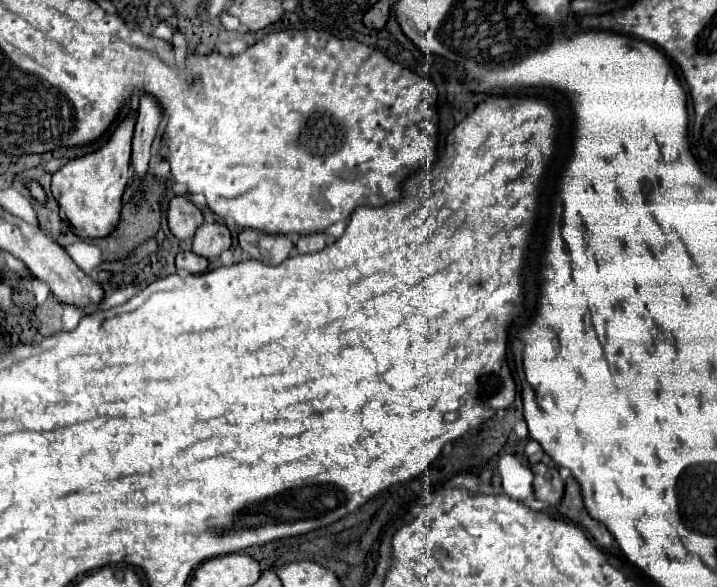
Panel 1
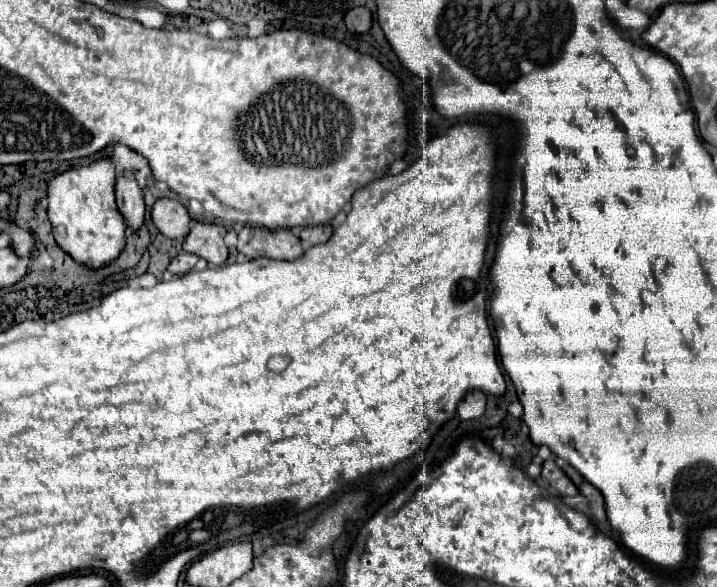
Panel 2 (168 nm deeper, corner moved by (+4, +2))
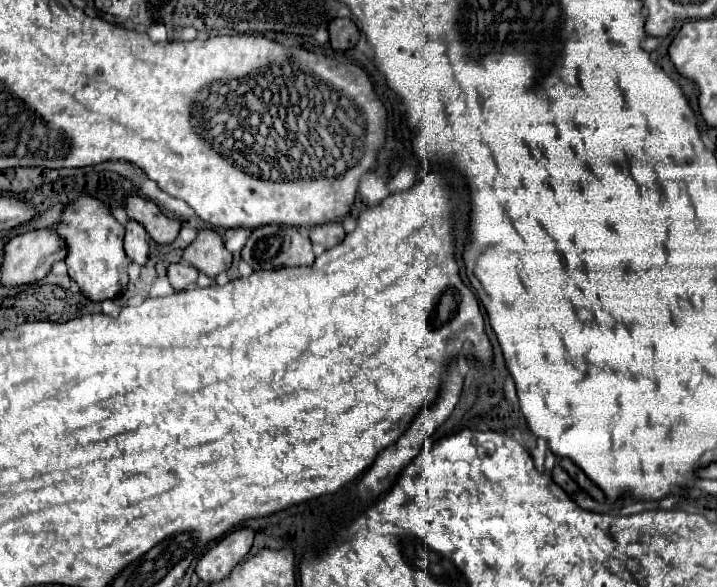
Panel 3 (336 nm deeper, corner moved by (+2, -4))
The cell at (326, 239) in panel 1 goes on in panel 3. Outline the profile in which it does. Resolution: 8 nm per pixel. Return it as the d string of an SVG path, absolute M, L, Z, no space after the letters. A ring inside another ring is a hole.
M329 222L329 224L321 224L321 226L313 226L309 236L311 236L313 244L333 248L345 238L345 230L343 230L341 222Z

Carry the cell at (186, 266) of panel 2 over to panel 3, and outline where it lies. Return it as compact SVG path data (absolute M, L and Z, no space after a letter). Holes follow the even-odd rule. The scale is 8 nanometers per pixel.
M183 262L171 264L167 270L167 278L175 290L185 290L185 288L193 286L197 282L197 276L199 276L199 272L193 266L183 264Z

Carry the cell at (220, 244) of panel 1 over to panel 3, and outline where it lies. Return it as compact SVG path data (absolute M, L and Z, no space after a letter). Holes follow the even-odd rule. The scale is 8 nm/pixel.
M199 230L195 242L183 250L183 260L209 278L215 278L219 272L229 270L231 266L231 254L215 230Z

